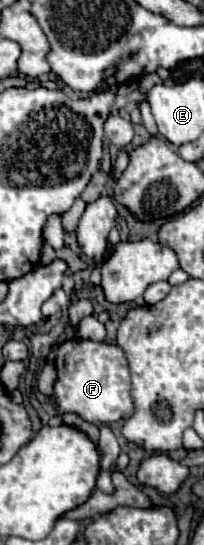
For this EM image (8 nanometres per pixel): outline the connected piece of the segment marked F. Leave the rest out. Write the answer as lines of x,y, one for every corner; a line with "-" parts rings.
66,340
58,346
54,360
58,378
50,404
58,414
78,414
90,424
112,424
134,412
130,398
130,372
124,352
118,346
98,344
92,340

